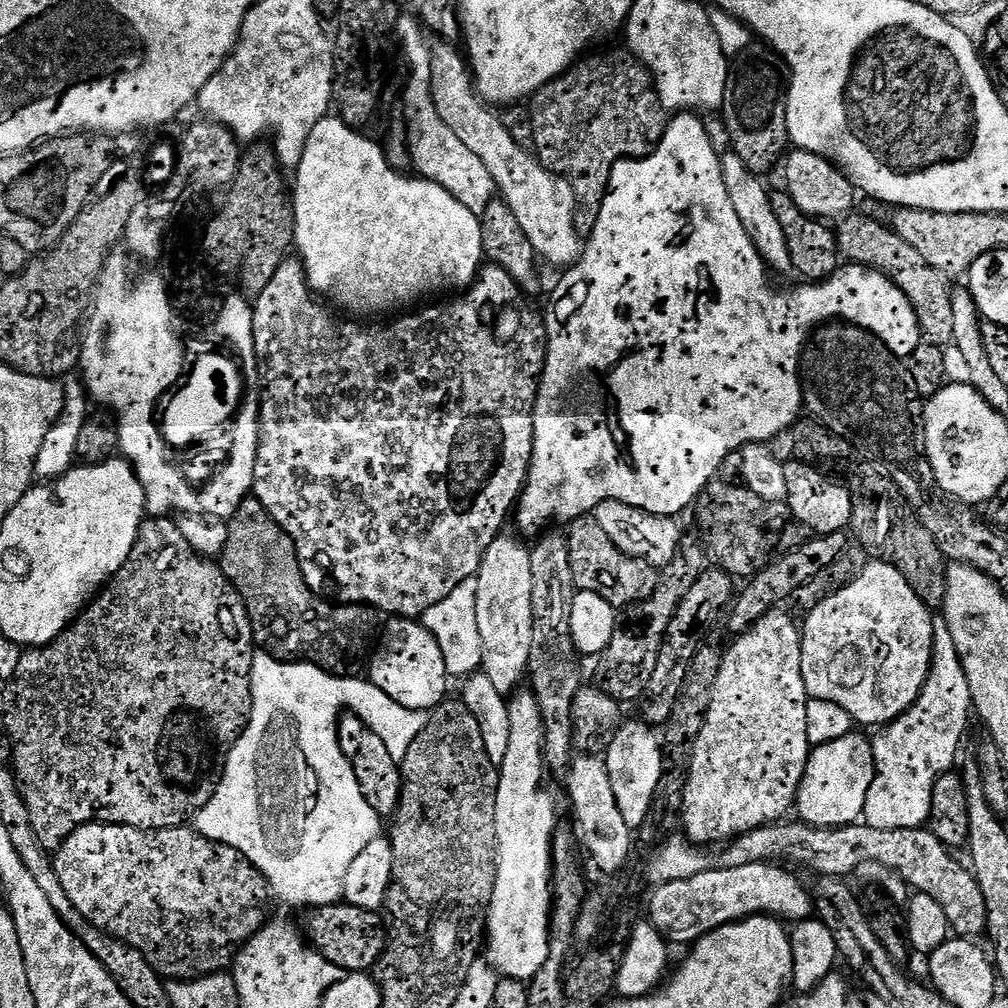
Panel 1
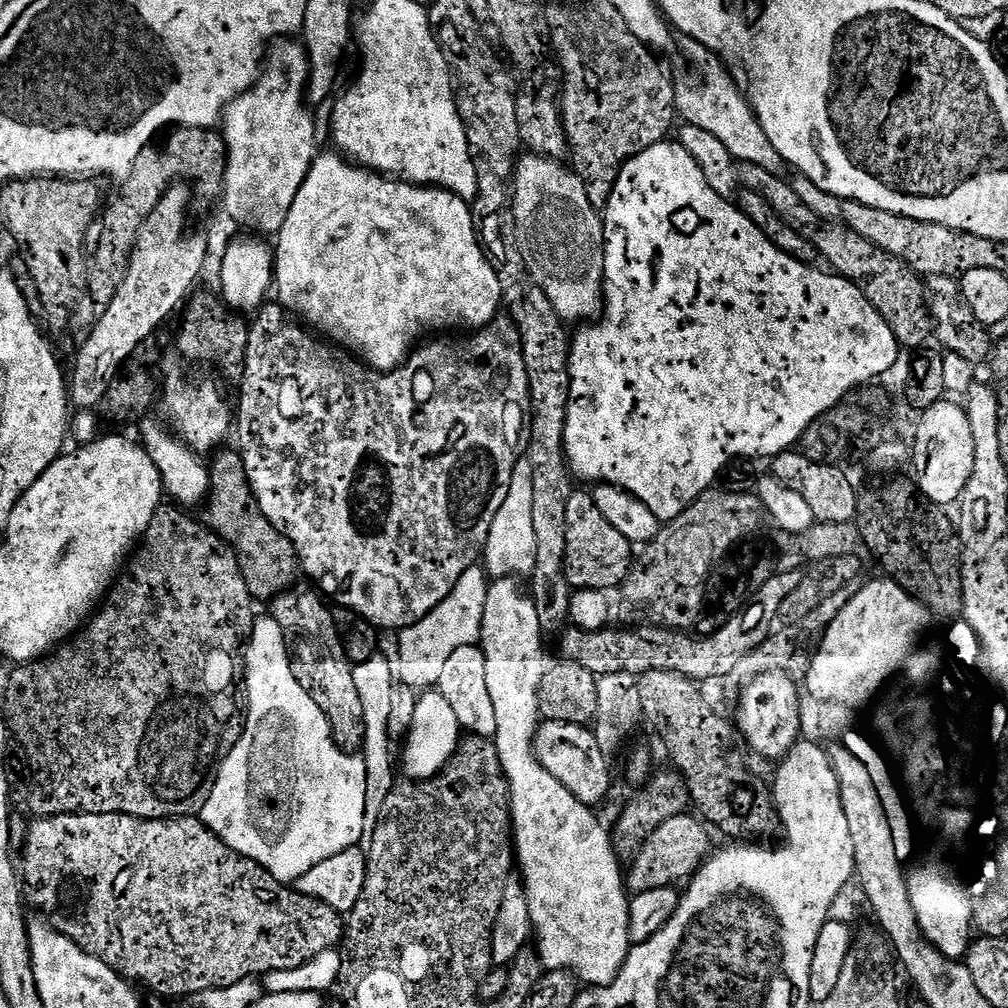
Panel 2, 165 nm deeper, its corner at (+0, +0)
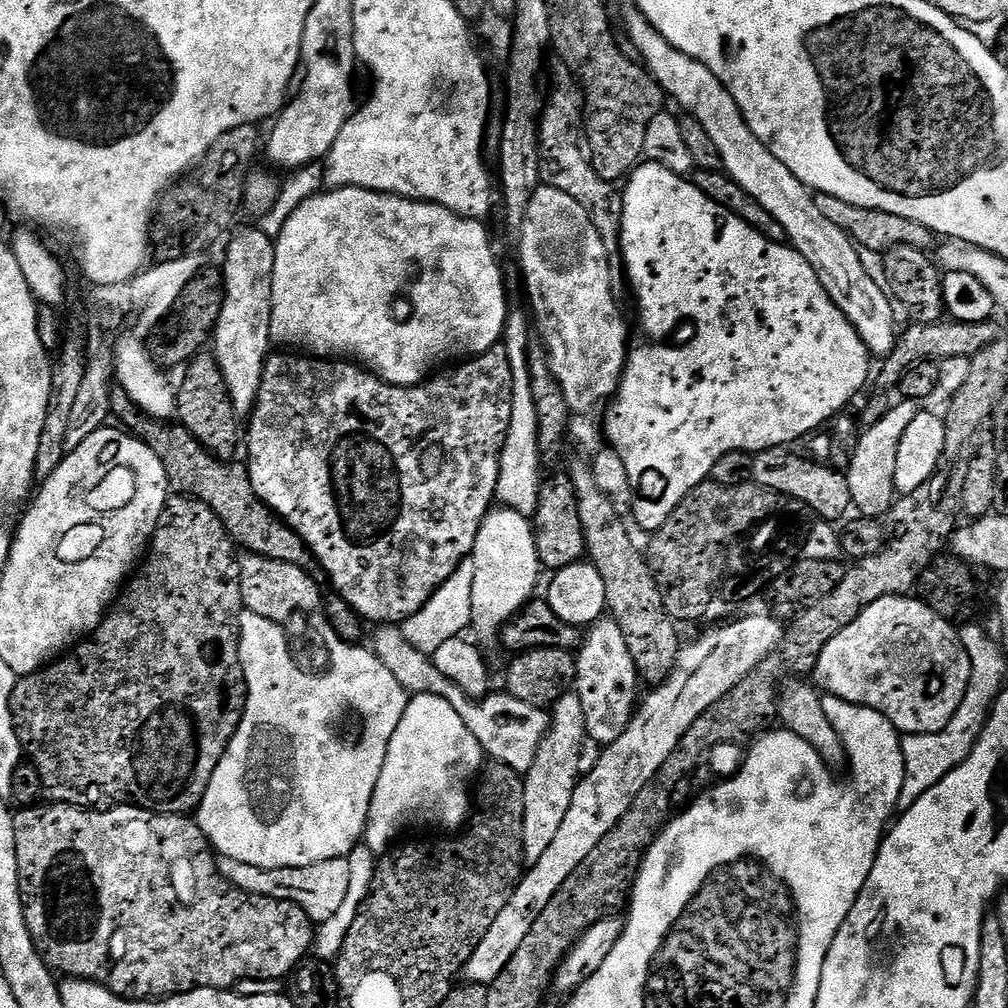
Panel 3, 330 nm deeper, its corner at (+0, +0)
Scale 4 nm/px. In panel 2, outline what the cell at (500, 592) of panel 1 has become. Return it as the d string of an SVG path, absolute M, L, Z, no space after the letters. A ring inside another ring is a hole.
M526 458L517 459L514 474L510 478L510 490L506 490L506 502L502 502L498 514L494 518L494 526L490 526L488 541L482 557L483 567L492 578L524 578L531 577L534 562L538 558L538 546L534 539L534 521L532 521L532 497L534 495L534 470L530 470L530 462Z

